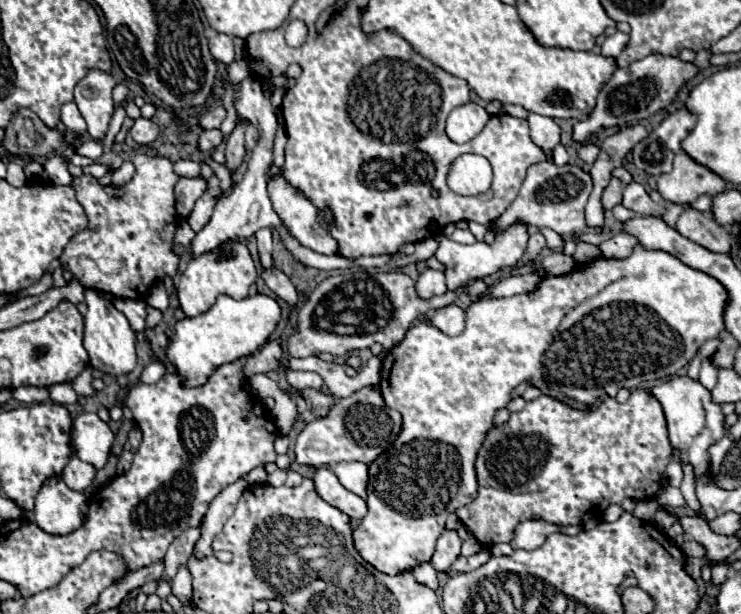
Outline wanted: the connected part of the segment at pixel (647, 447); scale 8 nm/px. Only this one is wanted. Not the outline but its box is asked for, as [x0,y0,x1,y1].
[457,390,671,546]

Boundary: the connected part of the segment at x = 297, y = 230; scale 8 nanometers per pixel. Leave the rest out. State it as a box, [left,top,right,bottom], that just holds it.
[267,176,339,254]

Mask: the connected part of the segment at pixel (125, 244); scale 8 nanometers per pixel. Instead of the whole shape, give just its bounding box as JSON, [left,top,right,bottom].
[59,154,179,298]

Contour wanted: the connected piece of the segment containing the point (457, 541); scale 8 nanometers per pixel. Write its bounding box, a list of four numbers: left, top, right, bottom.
[431,530,461,572]

